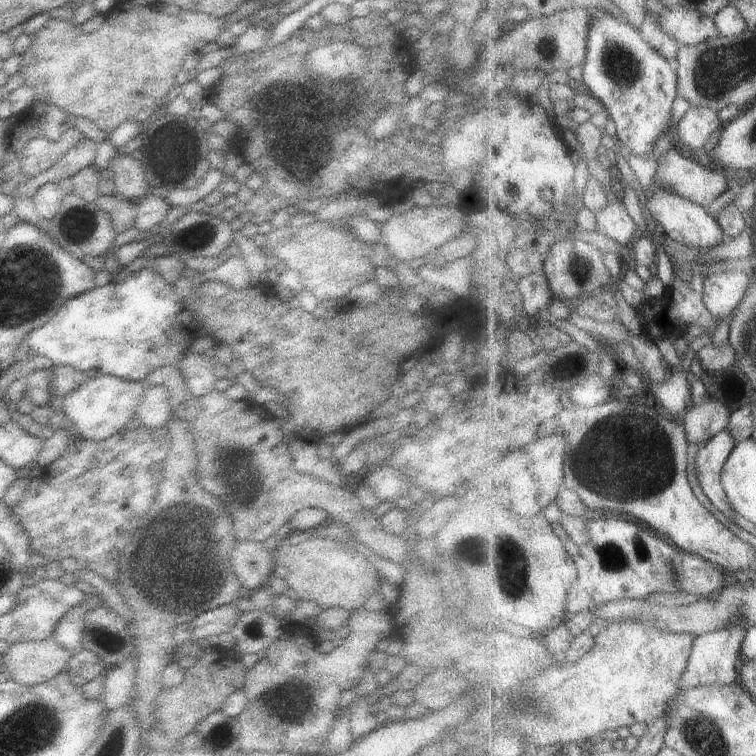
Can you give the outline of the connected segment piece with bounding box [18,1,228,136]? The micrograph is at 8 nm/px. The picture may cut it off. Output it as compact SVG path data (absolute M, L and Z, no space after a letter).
M117 1L113 8L110 8L107 13L104 14L104 21L100 24L97 30L91 33L82 32L77 24L73 20L61 19L59 17L51 18L49 17L44 25L33 35L31 35L31 40L29 46L22 52L20 64L18 66L18 71L22 72L22 82L32 88L32 93L34 94L34 101L45 101L49 104L54 104L57 108L61 108L67 114L73 115L77 120L82 118L87 118L92 122L99 130L107 133L108 136L122 123L126 120L135 121L140 125L144 125L151 121L157 114L159 114L165 106L167 106L167 101L165 96L171 87L176 84L176 74L181 70L181 65L183 64L183 59L188 54L198 53L202 46L205 46L208 42L216 41L219 33L222 32L228 24L224 21L225 18L215 18L209 16L207 13L200 13L199 11L184 11L179 9L176 15L168 15L166 13L158 13L153 9L147 8L145 4L134 5L133 8L125 8L125 10L119 10L117 8Z

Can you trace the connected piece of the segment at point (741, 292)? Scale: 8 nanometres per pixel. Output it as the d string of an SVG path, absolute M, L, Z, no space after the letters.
M743 271L711 273L704 282L704 303L717 318L727 323L727 318L742 303L751 283L752 278Z

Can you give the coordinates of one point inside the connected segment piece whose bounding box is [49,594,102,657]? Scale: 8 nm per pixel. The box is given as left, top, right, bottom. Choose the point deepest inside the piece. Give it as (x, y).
(68, 631)

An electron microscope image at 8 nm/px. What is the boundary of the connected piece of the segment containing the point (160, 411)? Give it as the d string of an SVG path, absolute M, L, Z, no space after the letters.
M163 384L149 386L143 392L135 414L139 414L141 424L147 428L159 428L169 420L169 402L167 402L167 388Z

